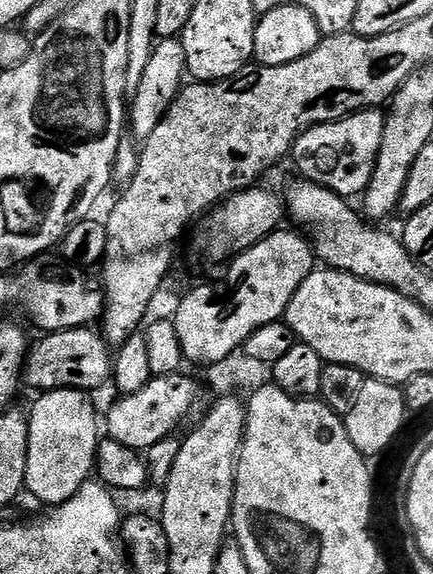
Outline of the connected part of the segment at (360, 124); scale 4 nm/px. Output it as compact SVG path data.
M381 109L357 111L346 119L309 127L293 143L291 159L308 182L333 191L339 196L360 196L375 173L379 145L383 145L386 112Z

